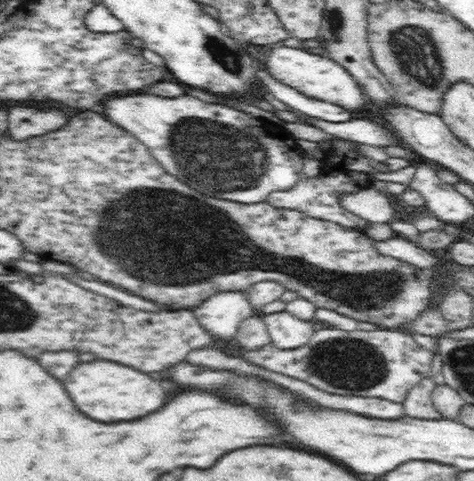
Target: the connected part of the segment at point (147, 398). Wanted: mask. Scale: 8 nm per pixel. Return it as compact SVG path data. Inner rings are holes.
M84 361L72 368L69 376L63 379L66 391L70 393L74 405L88 415L90 419L116 423L116 421L132 421L144 417L156 409L160 409L168 395L164 387L146 373L138 369L130 369L127 365L118 365L115 361Z

